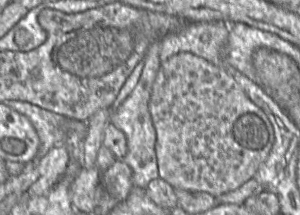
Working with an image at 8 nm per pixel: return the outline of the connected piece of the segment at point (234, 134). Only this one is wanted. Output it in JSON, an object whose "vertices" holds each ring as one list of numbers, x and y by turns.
{"vertices":[[179,53,161,64,152,86,149,100,149,112,156,131,155,153,158,165,158,178,167,182,175,190,182,189,205,192,214,197,220,197,221,195,231,192,248,180,254,178,259,166,267,159,274,142,274,130,266,114,250,100,234,77,229,74,224,67,217,66,192,53]]}

